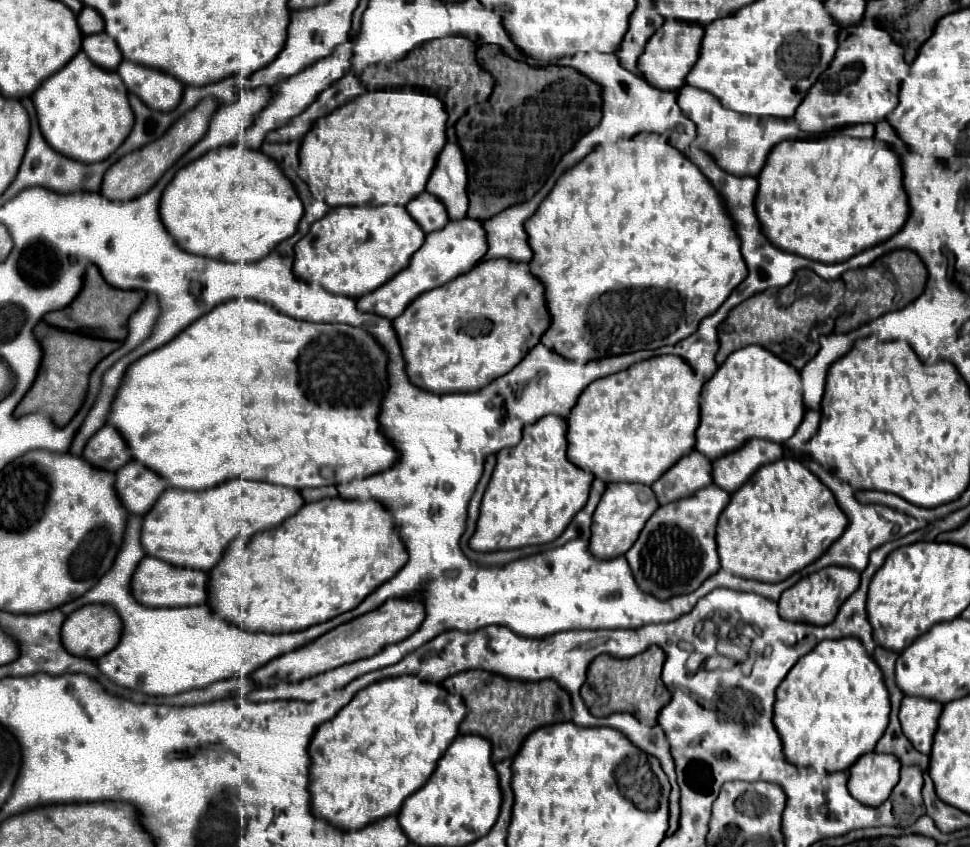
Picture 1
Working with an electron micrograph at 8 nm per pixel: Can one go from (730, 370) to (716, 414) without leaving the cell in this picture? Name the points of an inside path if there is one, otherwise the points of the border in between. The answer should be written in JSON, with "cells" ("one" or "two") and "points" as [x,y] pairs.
{"cells":"one","points":[[734,383],[730,406]]}

